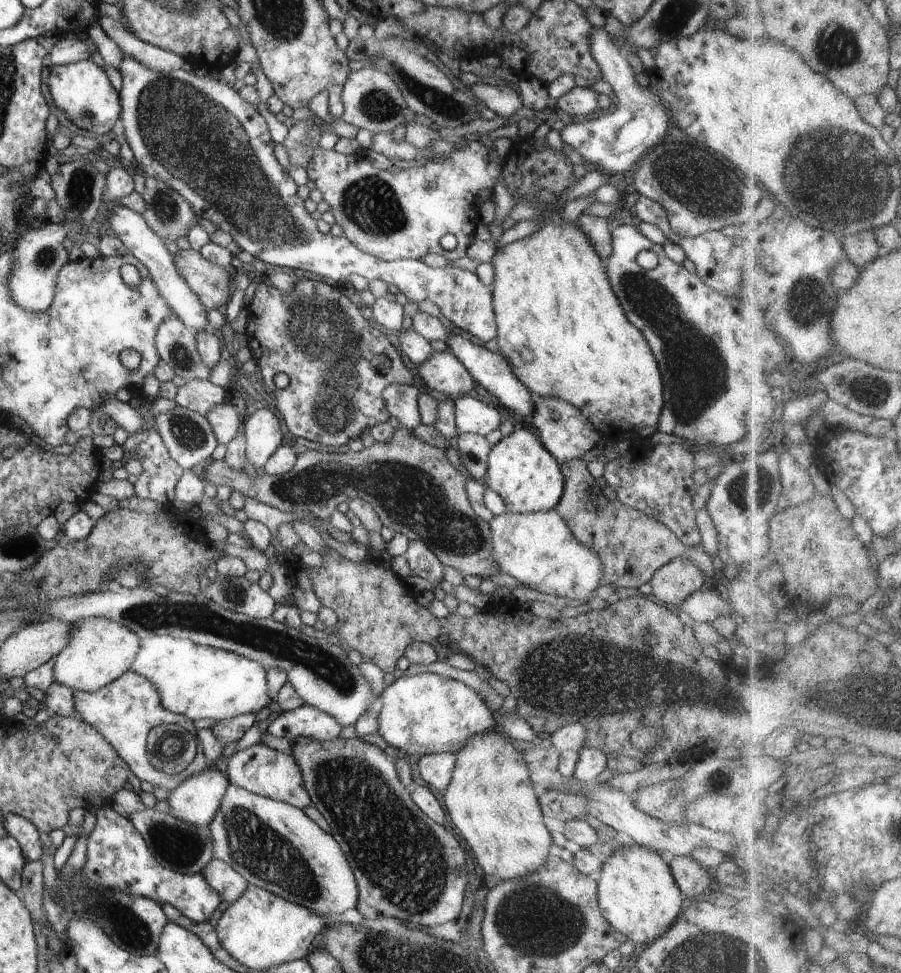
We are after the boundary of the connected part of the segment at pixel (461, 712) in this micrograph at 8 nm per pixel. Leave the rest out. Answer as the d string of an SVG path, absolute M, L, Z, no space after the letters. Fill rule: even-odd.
M404 674L380 695L378 733L388 745L420 758L434 753L457 753L472 736L494 730L493 712L471 687L438 674Z

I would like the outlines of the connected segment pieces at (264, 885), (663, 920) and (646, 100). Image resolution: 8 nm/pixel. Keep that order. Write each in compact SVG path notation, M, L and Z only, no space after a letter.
M230 784L208 828L214 859L232 866L249 885L319 914L340 916L358 906L358 884L342 848L300 808Z
M641 845L616 847L603 861L597 881L602 916L634 944L650 944L662 936L681 913L685 897L672 876L669 863L656 851Z
M594 27L590 34L590 51L602 71L603 80L614 90L613 110L592 120L579 120L560 132L564 144L578 152L585 164L596 164L606 172L613 171L630 175L631 169L650 148L658 146L666 139L668 132L668 108L649 86L643 86L636 80L638 65L631 63L624 54L620 54L618 44L605 28Z

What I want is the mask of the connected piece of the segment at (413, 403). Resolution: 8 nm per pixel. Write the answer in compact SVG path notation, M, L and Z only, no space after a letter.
M394 383L388 385L382 393L386 408L402 426L413 429L421 424L418 404L418 389L413 385Z

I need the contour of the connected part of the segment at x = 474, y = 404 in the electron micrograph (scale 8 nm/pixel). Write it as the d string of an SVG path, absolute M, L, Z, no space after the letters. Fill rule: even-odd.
M468 394L455 399L455 423L460 433L478 433L486 436L492 430L500 428L504 419L498 408L489 406L477 395Z

